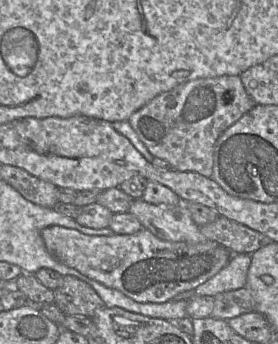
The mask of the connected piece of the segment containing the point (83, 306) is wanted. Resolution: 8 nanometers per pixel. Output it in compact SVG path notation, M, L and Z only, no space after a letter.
M63 276L63 281L54 291L54 304L65 316L92 317L105 307L96 291L75 276Z

